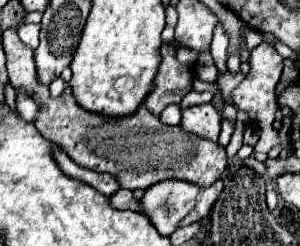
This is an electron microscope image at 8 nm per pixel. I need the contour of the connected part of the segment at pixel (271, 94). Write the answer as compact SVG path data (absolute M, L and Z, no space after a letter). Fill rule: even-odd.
M259 44L249 56L249 64L251 64L251 70L243 78L243 82L231 92L229 104L243 110L249 116L251 124L259 128L259 142L255 144L255 152L269 152L279 142L277 130L273 128L273 120L275 120L275 112L279 110L277 100L275 100L275 86L283 72L283 58L275 52L271 44Z

